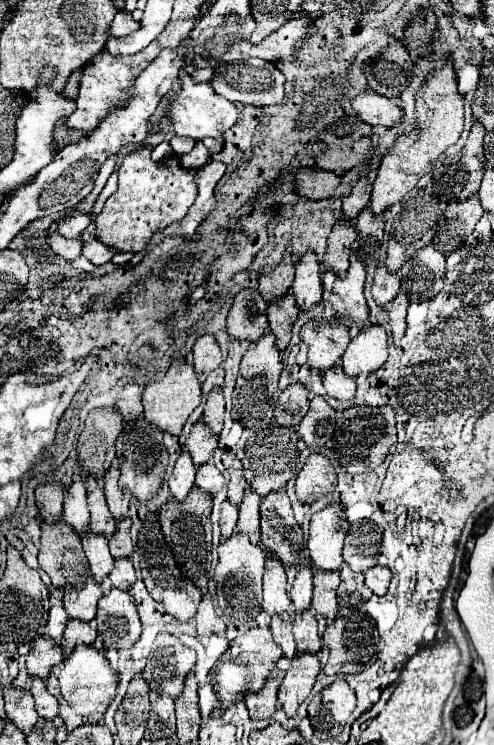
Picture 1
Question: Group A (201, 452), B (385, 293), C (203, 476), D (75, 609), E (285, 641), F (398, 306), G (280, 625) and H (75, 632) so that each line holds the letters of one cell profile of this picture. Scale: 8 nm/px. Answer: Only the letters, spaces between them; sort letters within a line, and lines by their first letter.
A
B
C
D
E G
F
H

